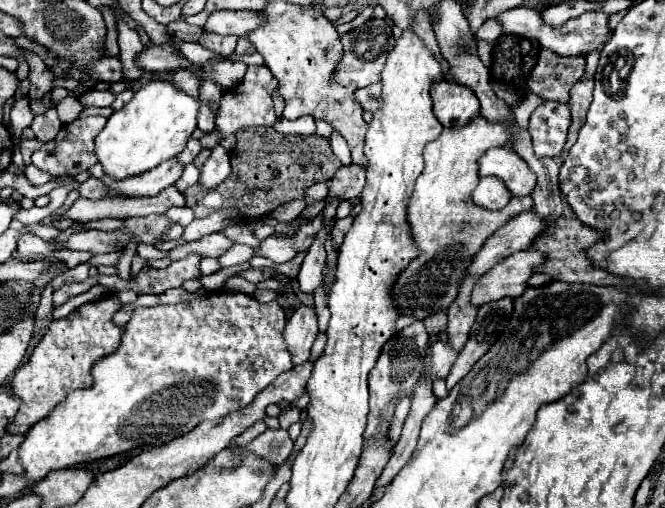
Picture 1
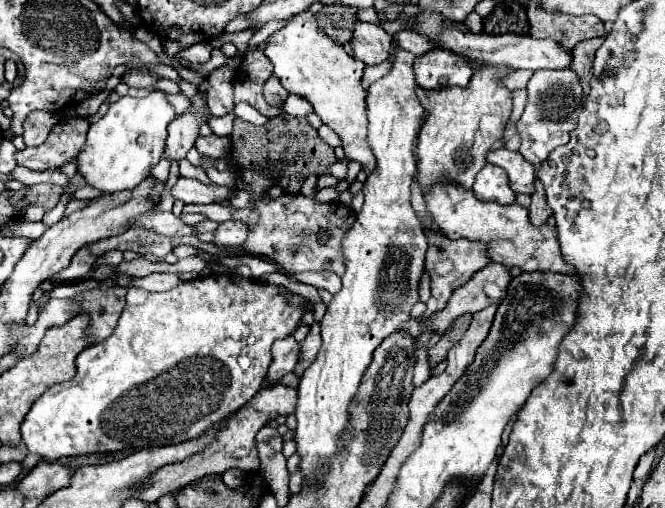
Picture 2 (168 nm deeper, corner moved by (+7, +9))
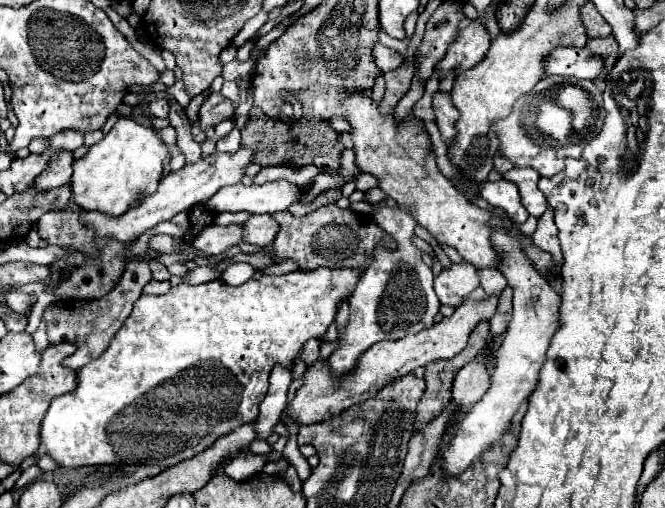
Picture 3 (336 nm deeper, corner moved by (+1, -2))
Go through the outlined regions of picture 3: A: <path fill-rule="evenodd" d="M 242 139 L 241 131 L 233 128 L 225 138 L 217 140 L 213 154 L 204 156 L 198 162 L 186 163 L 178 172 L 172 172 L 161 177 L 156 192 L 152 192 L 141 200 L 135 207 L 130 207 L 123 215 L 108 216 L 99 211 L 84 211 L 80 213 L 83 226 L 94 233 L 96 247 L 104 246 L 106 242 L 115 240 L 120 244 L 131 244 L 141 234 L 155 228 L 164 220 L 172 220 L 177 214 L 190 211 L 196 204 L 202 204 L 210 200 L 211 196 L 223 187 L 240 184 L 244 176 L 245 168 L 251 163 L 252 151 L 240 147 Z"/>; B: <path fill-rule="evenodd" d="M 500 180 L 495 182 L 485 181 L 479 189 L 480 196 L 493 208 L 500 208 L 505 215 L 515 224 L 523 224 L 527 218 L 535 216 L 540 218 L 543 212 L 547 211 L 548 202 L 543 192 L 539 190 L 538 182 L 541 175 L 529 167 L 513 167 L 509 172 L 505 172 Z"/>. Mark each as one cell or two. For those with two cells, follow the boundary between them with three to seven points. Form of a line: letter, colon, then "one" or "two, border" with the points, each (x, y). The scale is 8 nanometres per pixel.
A: two, border (240, 148), (230, 153), (221, 152), (213, 154), (209, 158), (203, 158)
B: two, border (502, 178), (508, 179), (515, 185), (520, 202), (529, 215)

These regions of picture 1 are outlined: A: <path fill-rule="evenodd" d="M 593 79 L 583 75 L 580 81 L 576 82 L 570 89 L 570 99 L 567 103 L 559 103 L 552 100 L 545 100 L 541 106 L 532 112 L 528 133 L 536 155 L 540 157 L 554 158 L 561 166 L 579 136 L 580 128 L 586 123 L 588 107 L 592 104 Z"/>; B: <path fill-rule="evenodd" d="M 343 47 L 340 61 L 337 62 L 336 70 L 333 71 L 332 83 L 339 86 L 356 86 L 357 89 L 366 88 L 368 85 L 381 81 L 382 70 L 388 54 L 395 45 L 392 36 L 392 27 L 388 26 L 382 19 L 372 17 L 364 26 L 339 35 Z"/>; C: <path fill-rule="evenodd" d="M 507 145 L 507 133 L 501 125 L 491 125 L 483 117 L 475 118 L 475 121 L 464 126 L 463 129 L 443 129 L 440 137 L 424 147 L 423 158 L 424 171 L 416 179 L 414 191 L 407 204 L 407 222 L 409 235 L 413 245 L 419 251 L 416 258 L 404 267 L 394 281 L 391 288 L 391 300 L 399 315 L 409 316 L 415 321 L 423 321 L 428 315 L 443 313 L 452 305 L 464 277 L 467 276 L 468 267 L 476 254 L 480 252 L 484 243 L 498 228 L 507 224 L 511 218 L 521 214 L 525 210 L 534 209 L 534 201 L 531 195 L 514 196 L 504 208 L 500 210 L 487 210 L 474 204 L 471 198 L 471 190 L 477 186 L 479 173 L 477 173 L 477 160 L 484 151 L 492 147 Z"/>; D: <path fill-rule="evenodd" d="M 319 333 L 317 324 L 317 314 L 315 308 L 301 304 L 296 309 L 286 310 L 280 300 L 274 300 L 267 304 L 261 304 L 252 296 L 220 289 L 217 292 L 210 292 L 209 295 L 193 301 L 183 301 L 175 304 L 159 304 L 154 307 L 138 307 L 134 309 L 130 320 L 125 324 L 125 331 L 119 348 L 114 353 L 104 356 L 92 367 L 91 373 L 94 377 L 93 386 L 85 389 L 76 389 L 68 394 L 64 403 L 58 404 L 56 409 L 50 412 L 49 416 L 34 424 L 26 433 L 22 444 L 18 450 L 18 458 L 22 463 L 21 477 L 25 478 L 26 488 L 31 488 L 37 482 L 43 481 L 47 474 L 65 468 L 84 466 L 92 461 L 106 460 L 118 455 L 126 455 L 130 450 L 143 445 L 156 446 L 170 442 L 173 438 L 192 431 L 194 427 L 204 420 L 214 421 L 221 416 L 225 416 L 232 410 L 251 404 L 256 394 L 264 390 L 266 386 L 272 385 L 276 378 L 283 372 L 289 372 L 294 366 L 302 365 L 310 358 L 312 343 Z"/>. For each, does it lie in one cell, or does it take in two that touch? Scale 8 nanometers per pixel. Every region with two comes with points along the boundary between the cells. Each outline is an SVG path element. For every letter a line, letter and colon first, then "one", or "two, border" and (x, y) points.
A: two, border (567, 103), (571, 114), (571, 122), (568, 126), (562, 149), (555, 159)
B: one
C: one
D: two, border (289, 312), (282, 334), (286, 347), (291, 353), (291, 361), (294, 365)

